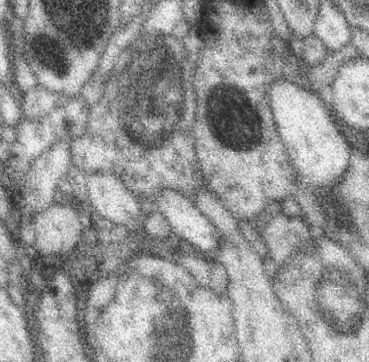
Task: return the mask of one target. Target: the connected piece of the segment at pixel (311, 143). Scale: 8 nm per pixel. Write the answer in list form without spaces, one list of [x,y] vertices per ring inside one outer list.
[[[274,79],[266,85],[266,99],[276,121],[276,131],[292,157],[290,165],[295,173],[295,181],[291,196],[305,211],[307,224],[321,228],[323,215],[319,211],[321,207],[316,199],[325,194],[325,191],[345,172],[351,154],[350,145],[342,131],[338,129],[332,111],[324,105],[325,101],[322,101],[317,93],[300,87],[292,80]]]

